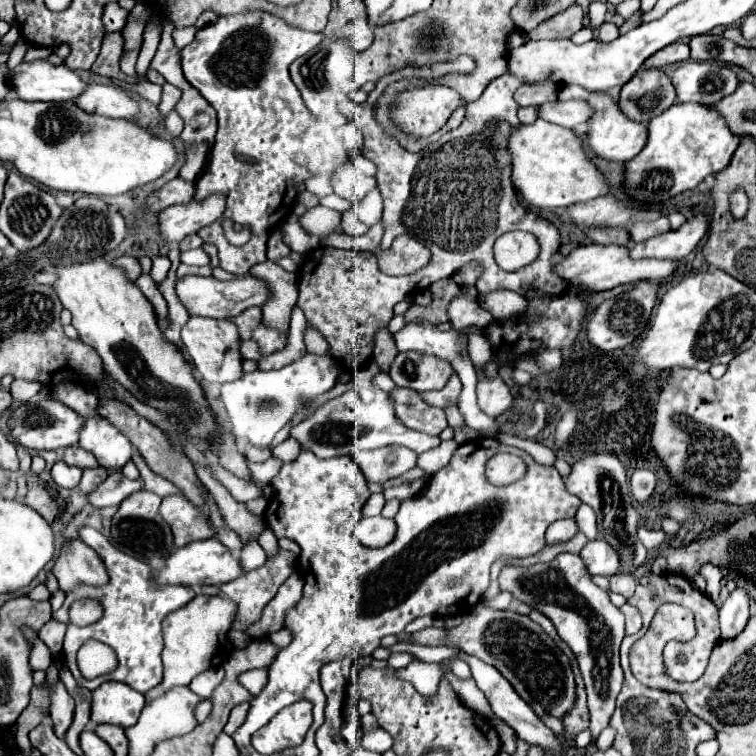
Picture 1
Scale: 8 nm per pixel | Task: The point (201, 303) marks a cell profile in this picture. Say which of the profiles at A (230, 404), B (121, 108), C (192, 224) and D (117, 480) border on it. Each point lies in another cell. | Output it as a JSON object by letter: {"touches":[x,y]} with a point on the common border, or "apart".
{"A":"apart","B":"apart","C":"apart","D":"apart"}

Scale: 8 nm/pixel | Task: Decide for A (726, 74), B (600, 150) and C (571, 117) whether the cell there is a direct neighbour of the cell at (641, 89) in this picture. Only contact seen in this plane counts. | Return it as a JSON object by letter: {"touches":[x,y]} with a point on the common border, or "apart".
{"A":{"touches":[673,87]},"B":{"touches":[628,115]},"C":"apart"}

